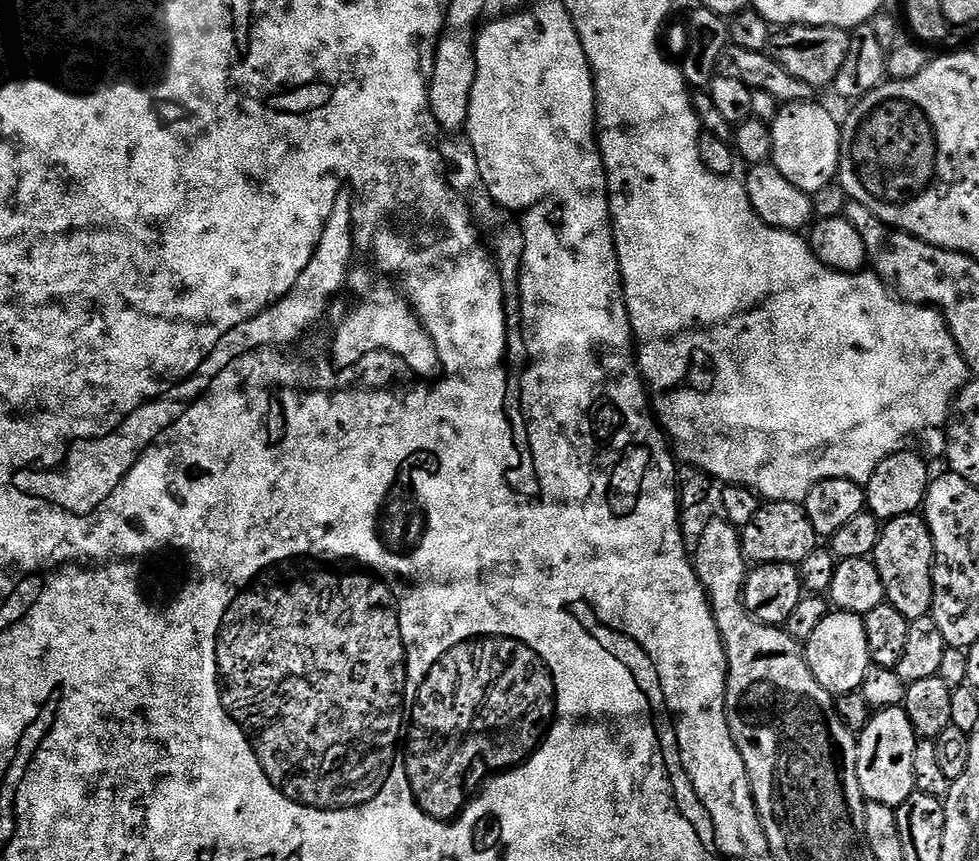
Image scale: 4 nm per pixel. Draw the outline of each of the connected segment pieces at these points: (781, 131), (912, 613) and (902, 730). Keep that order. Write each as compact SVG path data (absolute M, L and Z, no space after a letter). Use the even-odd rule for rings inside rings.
M818 102L786 104L771 121L771 161L790 183L808 195L835 181L840 166L841 123Z
M923 515L894 518L881 527L878 546L873 550L870 559L876 565L878 578L882 578L887 603L892 604L894 610L898 610L898 614L902 614L910 622L927 617L932 611L932 559L935 556L932 535Z
M903 707L881 708L861 732L858 732L858 786L865 801L882 803L897 809L916 789L914 758L918 737Z

